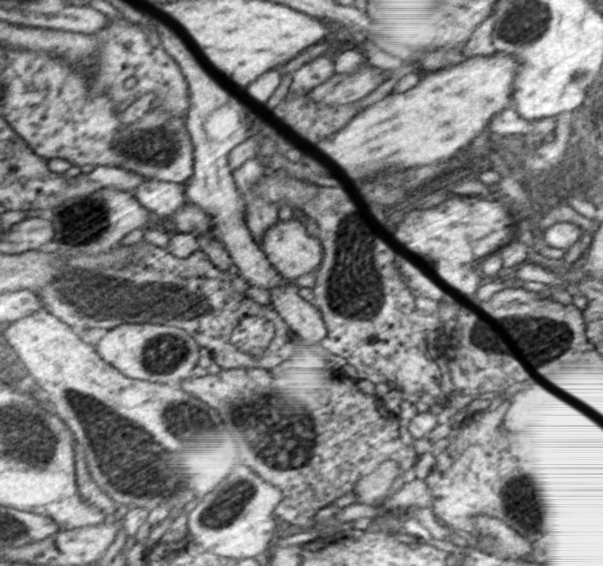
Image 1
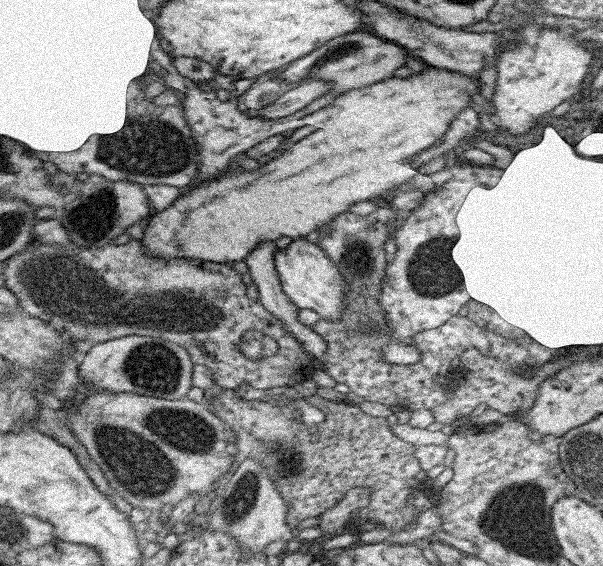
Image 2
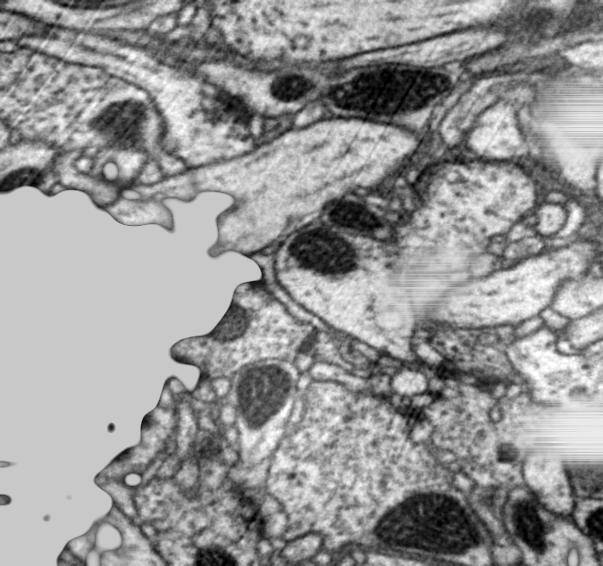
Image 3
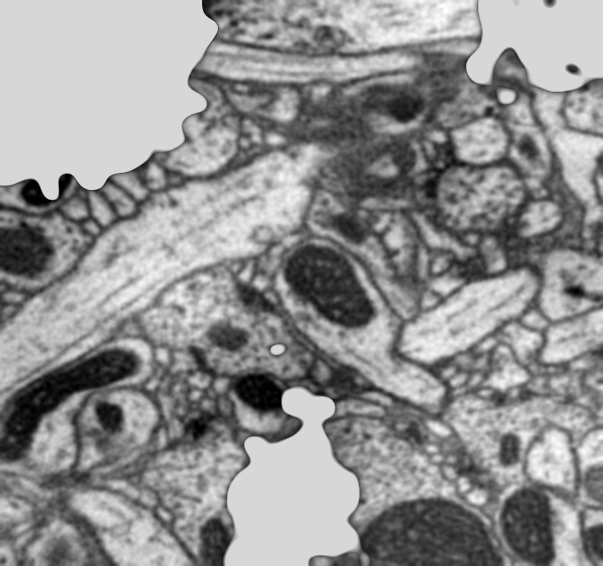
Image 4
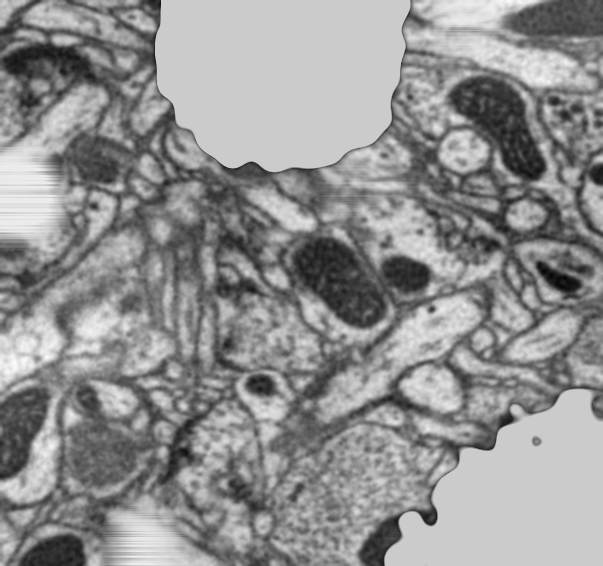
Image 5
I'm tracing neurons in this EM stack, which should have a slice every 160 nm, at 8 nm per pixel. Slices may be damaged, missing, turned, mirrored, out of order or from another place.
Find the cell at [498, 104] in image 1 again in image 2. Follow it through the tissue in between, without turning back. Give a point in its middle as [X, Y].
[361, 132]

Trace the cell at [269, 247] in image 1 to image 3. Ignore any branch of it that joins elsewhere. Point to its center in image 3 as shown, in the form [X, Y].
[357, 282]

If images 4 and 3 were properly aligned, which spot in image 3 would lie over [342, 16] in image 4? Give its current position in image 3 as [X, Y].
[343, 12]

